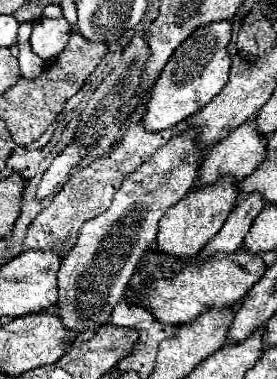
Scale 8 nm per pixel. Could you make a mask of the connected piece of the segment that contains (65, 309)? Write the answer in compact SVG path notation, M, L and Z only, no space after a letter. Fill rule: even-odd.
M195 130L173 136L125 178L103 214L83 224L75 246L63 258L57 272L59 296L55 308L63 326L69 330L69 340L75 340L87 330L91 332L97 326L105 326L111 320L111 312L125 294L139 260L155 242L157 222L169 206L177 204L193 188L201 158L203 156L195 148Z

